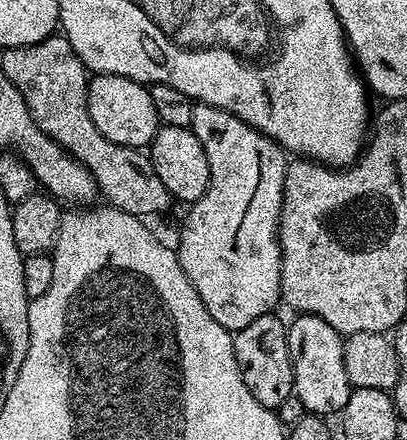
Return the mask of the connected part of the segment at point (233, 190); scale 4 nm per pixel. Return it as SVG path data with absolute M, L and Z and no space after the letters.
M197 103L194 106L193 126L191 130L195 133L195 137L199 137L199 145L203 145L203 153L207 153L207 165L211 169L211 177L209 178L207 193L203 193L203 197L196 199L188 210L186 210L189 212L186 213L185 224L181 227L181 240L175 243L177 260L179 261L179 265L183 265L183 273L187 273L191 285L195 285L195 293L199 293L203 305L207 305L207 313L211 313L211 317L215 317L215 321L219 321L219 325L223 325L223 329L227 329L231 333L236 333L239 329L251 325L251 321L255 321L255 317L263 317L264 315L276 312L278 310L277 303L279 307L279 304L282 302L281 246L277 240L277 226L279 225L281 206L283 205L283 181L285 180L287 155L274 139L268 139L262 131L257 131L239 117L235 117L223 109L209 107L205 103Z

